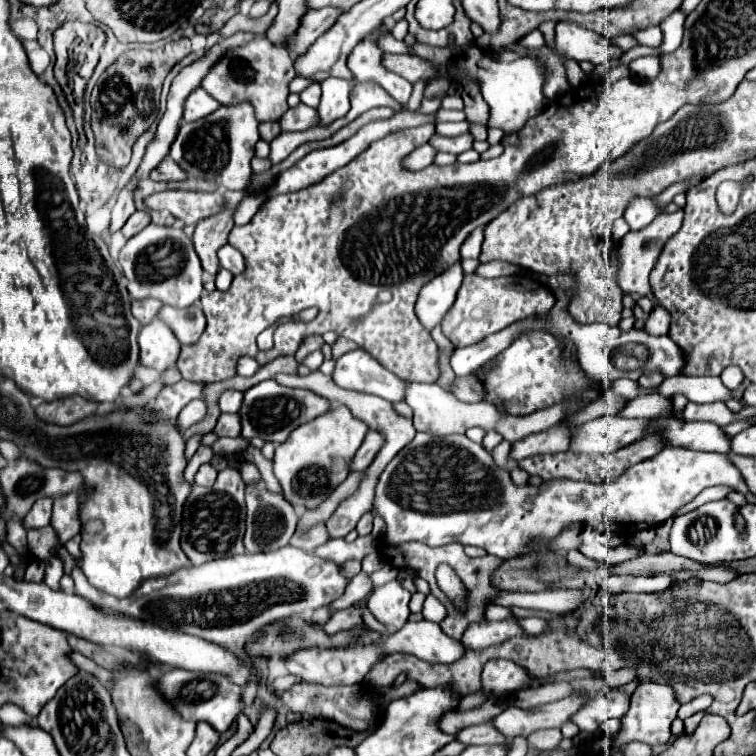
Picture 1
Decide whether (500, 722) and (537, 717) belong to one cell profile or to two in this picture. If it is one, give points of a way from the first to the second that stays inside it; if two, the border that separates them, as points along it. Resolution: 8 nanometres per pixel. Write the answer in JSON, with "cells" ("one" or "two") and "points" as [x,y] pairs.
{"cells":"one","points":[[519,719]]}

